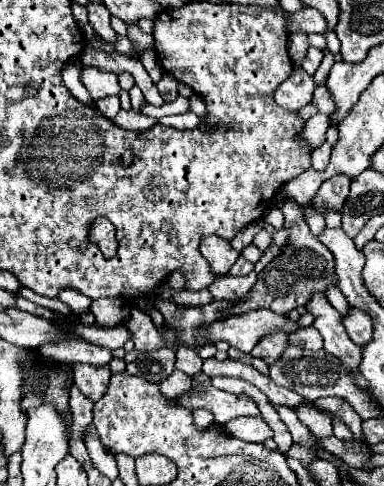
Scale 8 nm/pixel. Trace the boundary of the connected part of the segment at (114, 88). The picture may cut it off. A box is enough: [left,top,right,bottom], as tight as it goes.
[81,67,121,101]

